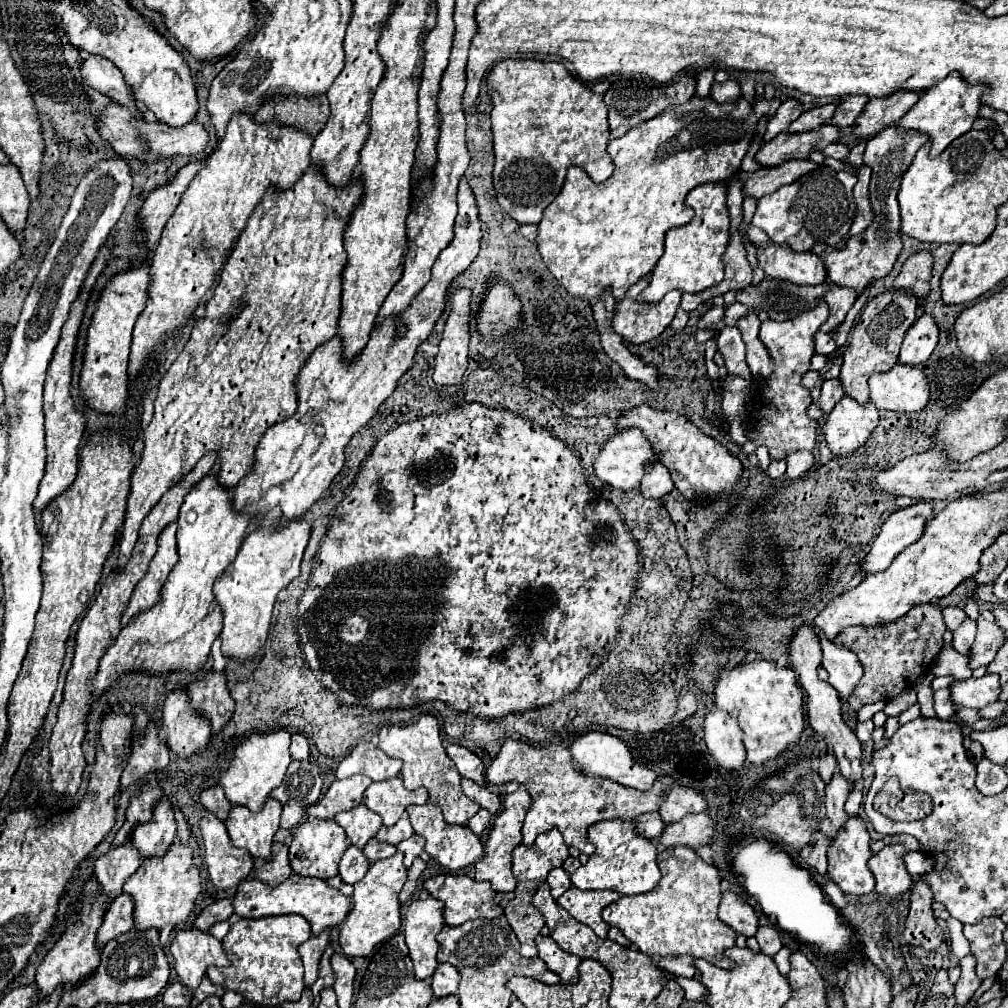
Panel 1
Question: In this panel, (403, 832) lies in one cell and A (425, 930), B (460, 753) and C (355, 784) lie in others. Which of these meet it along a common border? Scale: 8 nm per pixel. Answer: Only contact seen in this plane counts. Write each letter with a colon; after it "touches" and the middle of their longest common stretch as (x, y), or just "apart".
A: apart
B: apart
C: apart

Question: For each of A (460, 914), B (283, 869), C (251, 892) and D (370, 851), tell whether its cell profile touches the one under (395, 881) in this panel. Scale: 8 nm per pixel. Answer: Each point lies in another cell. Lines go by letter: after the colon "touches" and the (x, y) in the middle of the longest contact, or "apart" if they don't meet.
A: apart
B: apart
C: touches (347, 913)
D: touches (384, 858)

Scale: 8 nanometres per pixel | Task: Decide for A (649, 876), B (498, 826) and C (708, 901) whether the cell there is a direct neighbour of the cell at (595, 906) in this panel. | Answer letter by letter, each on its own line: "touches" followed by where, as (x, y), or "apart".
A: touches (597, 889)
B: apart
C: touches (604, 908)

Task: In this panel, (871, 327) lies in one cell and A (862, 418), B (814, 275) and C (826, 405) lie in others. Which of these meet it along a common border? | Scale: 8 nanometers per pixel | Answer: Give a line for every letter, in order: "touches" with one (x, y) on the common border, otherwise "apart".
A: touches (855, 399)
B: apart
C: touches (842, 385)

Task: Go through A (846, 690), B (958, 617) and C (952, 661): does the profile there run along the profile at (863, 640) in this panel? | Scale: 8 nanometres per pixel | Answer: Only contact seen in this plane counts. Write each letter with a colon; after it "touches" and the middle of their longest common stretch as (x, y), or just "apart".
A: touches (859, 662)
B: touches (943, 618)
C: touches (936, 658)

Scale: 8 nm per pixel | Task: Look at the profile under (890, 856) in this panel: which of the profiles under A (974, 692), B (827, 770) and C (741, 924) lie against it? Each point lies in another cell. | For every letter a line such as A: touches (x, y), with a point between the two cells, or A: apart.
A: apart
B: apart
C: apart

